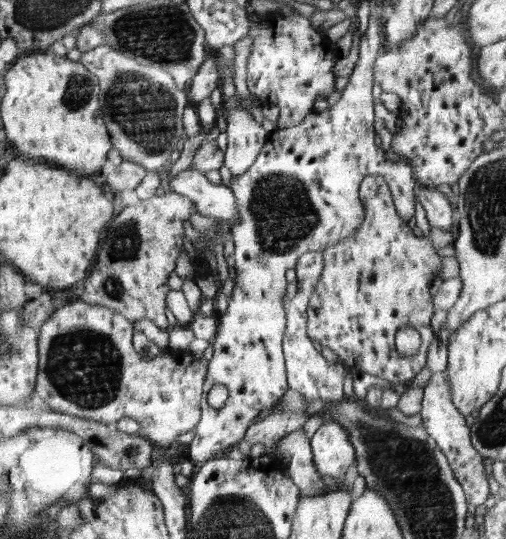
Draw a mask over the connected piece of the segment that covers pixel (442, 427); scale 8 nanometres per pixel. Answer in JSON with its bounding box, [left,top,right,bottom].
[419,372,490,506]

